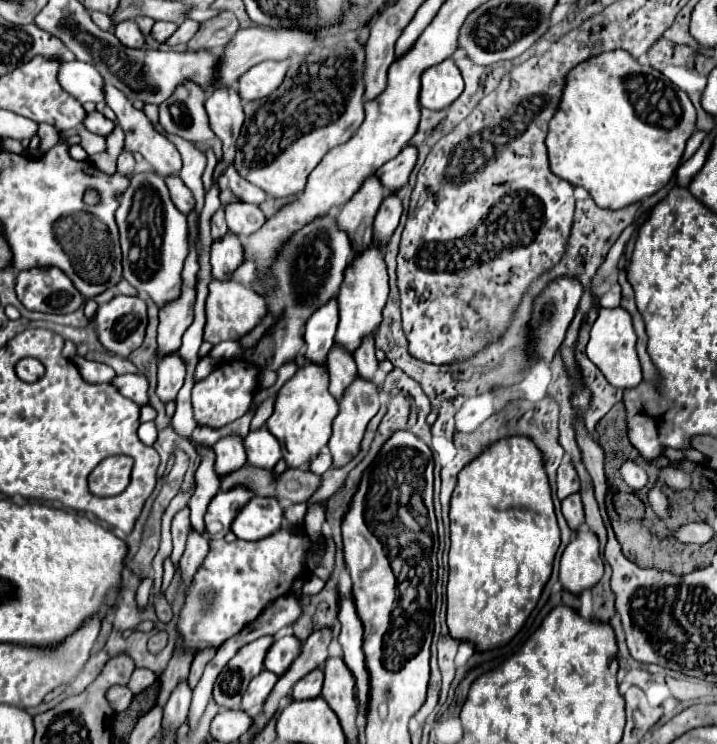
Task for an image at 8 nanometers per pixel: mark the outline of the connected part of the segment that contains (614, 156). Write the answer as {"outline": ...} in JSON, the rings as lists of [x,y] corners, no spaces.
{"outline":[[[604,52],[578,64],[566,78],[560,108],[554,114],[546,138],[550,170],[562,180],[582,186],[594,202],[608,210],[620,210],[664,188],[682,162],[684,148],[696,130],[696,108],[690,98],[654,68],[640,66],[628,52]]]}

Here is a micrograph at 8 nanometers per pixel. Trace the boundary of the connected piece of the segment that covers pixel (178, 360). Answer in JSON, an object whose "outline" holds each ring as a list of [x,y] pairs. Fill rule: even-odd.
{"outline":[[[166,354],[166,358],[160,358],[158,362],[158,396],[162,402],[174,400],[178,390],[184,384],[186,376],[186,364],[180,354]]]}

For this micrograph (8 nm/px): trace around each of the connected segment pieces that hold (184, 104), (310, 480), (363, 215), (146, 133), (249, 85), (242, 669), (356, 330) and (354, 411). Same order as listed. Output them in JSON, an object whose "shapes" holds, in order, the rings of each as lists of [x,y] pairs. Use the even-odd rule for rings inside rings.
{"shapes":[[[[192,80],[182,82],[178,90],[160,104],[160,126],[190,142],[208,142],[214,138],[204,110],[206,92]]],[[[250,464],[242,466],[242,470],[234,470],[234,474],[226,474],[220,478],[220,488],[230,490],[234,486],[248,486],[256,492],[256,496],[274,496],[280,502],[306,502],[320,484],[320,476],[302,470],[288,468],[282,474],[274,474],[274,470],[258,470]]],[[[372,174],[360,186],[358,194],[354,194],[354,198],[346,202],[346,206],[342,206],[340,210],[338,226],[348,232],[356,254],[372,242],[374,218],[384,200],[384,194],[386,190],[382,190],[382,182],[378,182],[378,176]]],[[[104,86],[104,100],[106,104],[116,112],[116,118],[118,118],[118,126],[124,130],[126,134],[126,142],[124,142],[124,148],[130,150],[130,152],[140,152],[144,156],[144,160],[160,174],[160,176],[172,176],[176,172],[180,172],[182,168],[182,158],[180,158],[180,152],[176,150],[176,146],[162,134],[158,132],[150,120],[146,118],[146,114],[142,110],[136,110],[132,106],[132,102],[114,86]]],[[[266,60],[266,62],[260,62],[258,66],[250,68],[238,80],[238,92],[240,92],[242,100],[250,102],[256,98],[264,98],[266,94],[272,94],[282,84],[286,68],[288,68],[286,60],[282,60],[282,62]]],[[[262,636],[238,650],[238,654],[224,666],[222,674],[214,684],[214,700],[230,710],[240,706],[240,698],[246,692],[250,680],[264,670],[264,658],[270,646],[274,644],[274,636]]],[[[374,242],[366,248],[366,254],[358,254],[358,258],[352,258],[344,272],[344,280],[338,294],[338,308],[340,308],[340,322],[336,332],[336,342],[350,352],[354,352],[362,338],[368,334],[374,334],[376,326],[382,320],[382,308],[388,298],[388,270],[384,262],[384,248],[374,246]]],[[[354,378],[350,390],[346,390],[346,398],[340,398],[340,412],[334,418],[332,438],[328,442],[334,458],[332,466],[344,466],[356,456],[366,424],[378,412],[378,408],[378,386],[374,382]]]]}

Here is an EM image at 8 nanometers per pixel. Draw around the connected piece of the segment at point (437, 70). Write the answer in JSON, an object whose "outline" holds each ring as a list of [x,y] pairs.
{"outline":[[[448,58],[422,74],[420,106],[428,110],[444,110],[464,90],[464,80],[458,66]]]}

